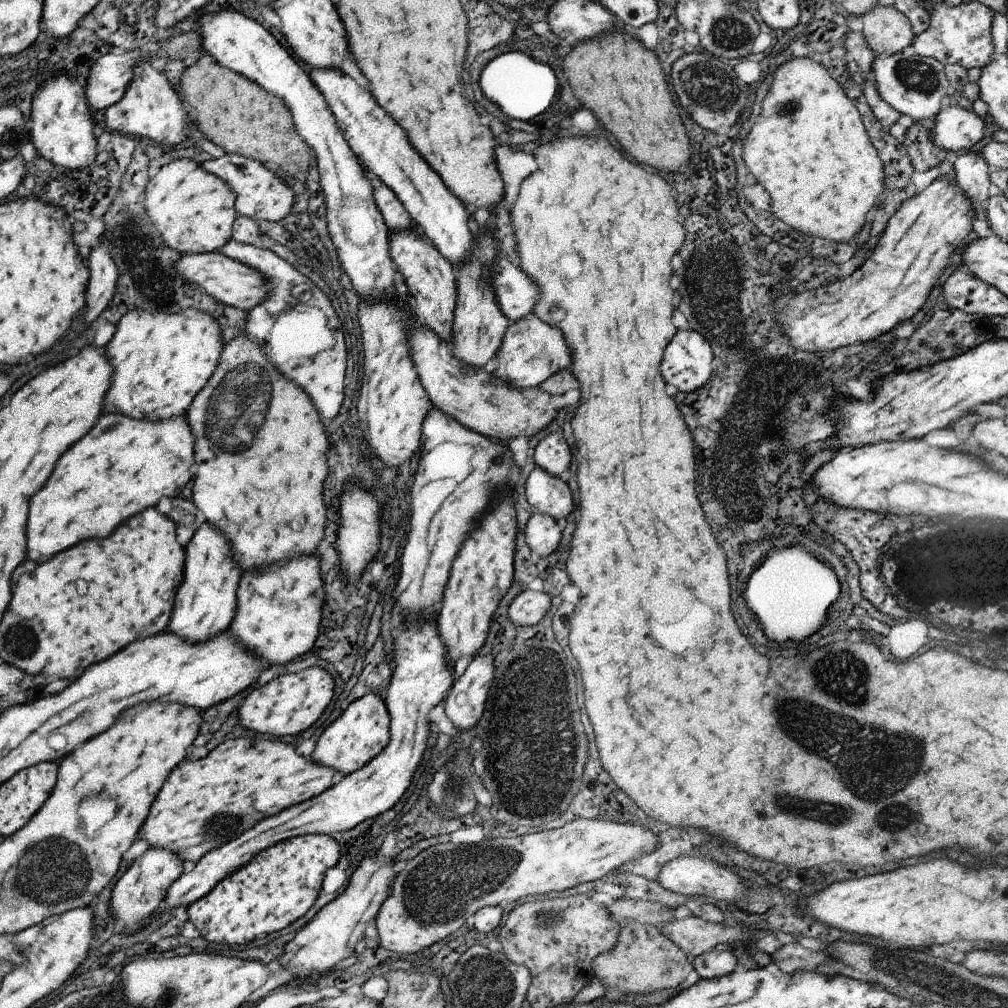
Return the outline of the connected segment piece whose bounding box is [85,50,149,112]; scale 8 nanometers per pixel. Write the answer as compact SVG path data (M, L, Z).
M121 52L121 54L103 54L97 58L89 70L85 100L89 100L91 112L111 108L117 104L133 80L133 66L139 60L147 60L149 54L143 52Z

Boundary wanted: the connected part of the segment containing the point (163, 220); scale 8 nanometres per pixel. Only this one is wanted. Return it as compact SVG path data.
M179 158L165 164L147 184L145 208L165 244L185 256L217 252L233 238L233 224L237 220L235 202L237 194L225 180L189 158Z

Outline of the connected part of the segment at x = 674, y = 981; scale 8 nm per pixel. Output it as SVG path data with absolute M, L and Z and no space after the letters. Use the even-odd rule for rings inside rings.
M639 922L625 924L619 930L617 944L609 952L599 954L591 962L591 966L593 966L595 978L603 980L603 984L607 988L619 988L621 992L627 992L627 994L651 994L651 992L659 992L659 990L675 990L687 978L687 974L691 972L691 964L685 960L685 952L681 952L669 938L665 938L659 932L659 928L645 926L645 924L639 924Z

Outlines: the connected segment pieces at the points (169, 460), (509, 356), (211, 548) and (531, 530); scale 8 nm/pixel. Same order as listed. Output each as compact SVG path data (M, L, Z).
M103 414L101 420L97 420L97 428L93 428L85 440L77 440L77 444L61 456L61 464L57 464L53 476L49 476L49 484L33 496L33 504L29 504L29 560L43 562L81 540L105 538L113 526L117 528L131 514L159 504L161 498L173 500L187 480L193 478L193 466L195 434L191 432L187 416L151 422L133 420L125 414Z
M527 314L523 320L511 324L505 332L501 350L495 354L495 360L491 364L491 370L495 376L505 380L507 384L515 388L537 388L541 382L545 382L551 374L555 374L559 368L565 368L571 362L571 352L565 348L565 354L557 352L557 358L551 354L551 350L559 350L563 346L563 336L559 328L549 328L533 314Z
M203 522L195 536L189 540L185 548L185 576L177 592L177 608L173 608L173 620L169 620L169 630L183 638L185 642L207 642L209 638L225 632L233 618L237 616L237 582L239 582L239 566L231 558L231 548L223 534Z
M533 514L525 526L525 542L533 554L539 558L549 556L555 552L561 540L561 530L553 518L543 514Z

